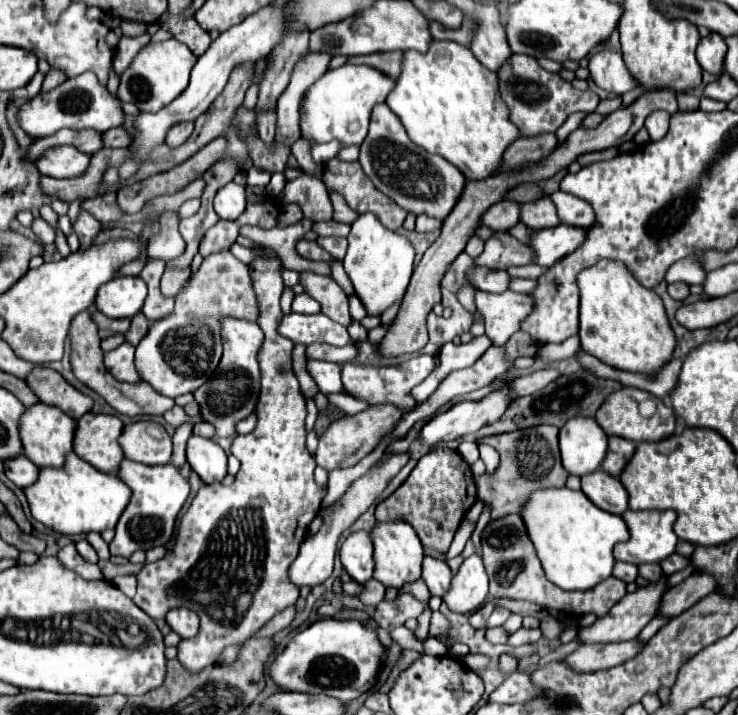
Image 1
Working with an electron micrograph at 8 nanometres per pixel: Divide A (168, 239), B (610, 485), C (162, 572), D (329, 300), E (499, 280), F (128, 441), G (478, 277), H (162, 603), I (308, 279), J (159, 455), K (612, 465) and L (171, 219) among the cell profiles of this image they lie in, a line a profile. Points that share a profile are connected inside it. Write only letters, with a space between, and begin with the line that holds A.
A L
B
C H
D I
E G
F J
K

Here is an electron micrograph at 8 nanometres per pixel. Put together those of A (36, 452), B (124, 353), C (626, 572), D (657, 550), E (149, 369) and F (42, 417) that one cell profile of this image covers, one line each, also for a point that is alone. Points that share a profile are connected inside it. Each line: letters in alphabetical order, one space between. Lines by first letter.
A F
B
C
D
E

